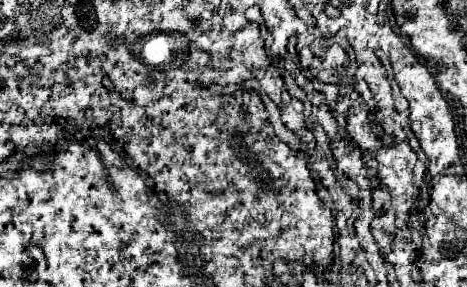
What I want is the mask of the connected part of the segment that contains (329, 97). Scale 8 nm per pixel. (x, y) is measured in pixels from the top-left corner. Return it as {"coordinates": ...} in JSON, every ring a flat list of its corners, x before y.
{"coordinates":[[311,79,311,83,313,87,318,91,323,93,326,96,326,104,333,109,335,105,335,101,339,95,339,85,338,84,324,84,319,81,313,82]]}

